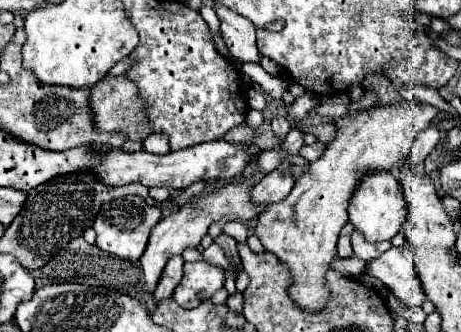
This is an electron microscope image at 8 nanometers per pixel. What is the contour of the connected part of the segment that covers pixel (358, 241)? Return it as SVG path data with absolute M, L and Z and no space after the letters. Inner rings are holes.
M353 231L353 233L351 233L351 245L353 245L353 251L357 253L357 257L363 259L363 261L375 259L377 255L383 255L383 251L391 249L391 241L369 243L359 231Z

